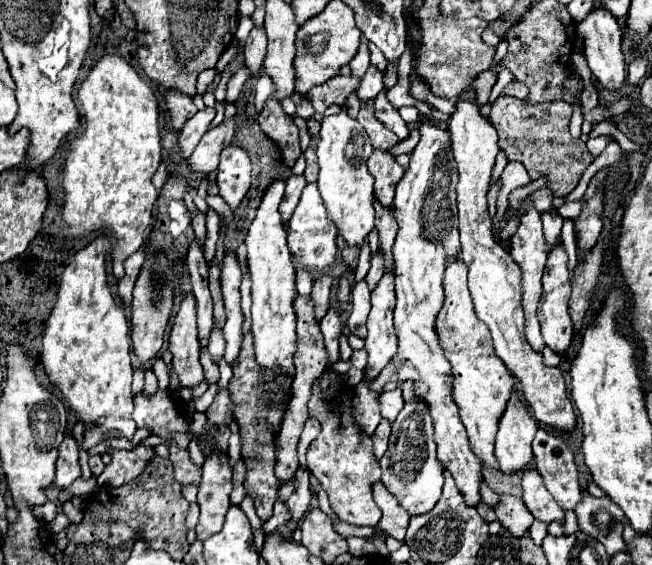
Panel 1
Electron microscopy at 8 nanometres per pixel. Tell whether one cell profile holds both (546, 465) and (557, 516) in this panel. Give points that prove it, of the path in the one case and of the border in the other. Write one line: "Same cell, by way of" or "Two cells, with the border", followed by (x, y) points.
Two cells, with the border (532, 466), (536, 467), (538, 474), (542, 476), (548, 492), (550, 492), (558, 506), (565, 513)

